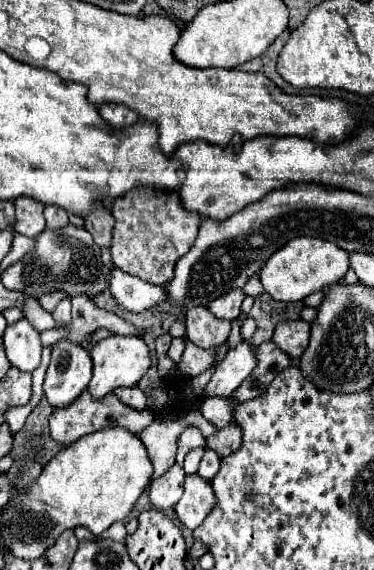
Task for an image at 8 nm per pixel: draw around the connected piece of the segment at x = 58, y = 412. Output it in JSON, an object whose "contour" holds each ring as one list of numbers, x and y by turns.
{"contour":[[87,390,81,392,81,396,65,406,65,408,55,408,53,414,49,416,49,426,51,426,51,438,59,444,73,444,77,442,79,438,87,436,87,434,93,434,97,430,103,430,107,426,119,426,119,428,125,428,129,430,131,434,139,434,141,430,145,430,149,424,153,422,153,416,149,410,143,410,143,412,137,412,137,410,129,410,129,406,125,406,115,394,107,394,103,400,93,400,91,394]]}

